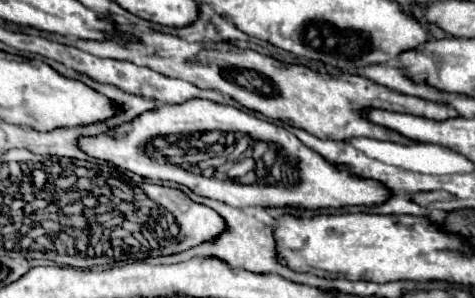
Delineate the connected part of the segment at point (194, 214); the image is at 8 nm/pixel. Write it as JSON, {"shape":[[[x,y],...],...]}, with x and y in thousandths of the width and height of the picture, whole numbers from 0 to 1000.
{"shape":[[[309,614],[305,628],[299,624],[305,654],[326,654],[326,674],[335,674],[335,688],[343,701],[352,701],[373,755],[377,755],[377,789],[364,802],[360,822],[335,822],[331,836],[318,842],[318,856],[360,856],[360,849],[377,849],[377,842],[389,842],[398,829],[411,829],[415,815],[427,815],[432,802],[448,802],[448,789],[461,789],[469,768],[474,768],[474,748],[469,735],[440,695],[432,688],[419,688],[419,681],[406,681],[385,641],[377,634],[356,634],[356,628],[339,628],[339,621],[318,621]]]}

